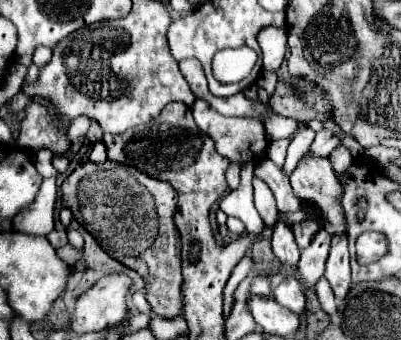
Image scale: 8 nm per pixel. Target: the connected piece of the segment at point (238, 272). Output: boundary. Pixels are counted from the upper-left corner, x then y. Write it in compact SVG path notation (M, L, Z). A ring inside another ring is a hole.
M245 256L233 269L229 280L224 288L224 304L225 315L231 311L234 302L234 292L239 283L253 272L254 263L249 256Z

